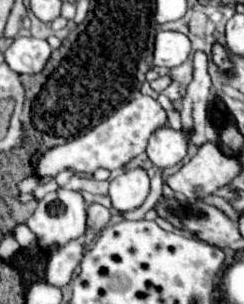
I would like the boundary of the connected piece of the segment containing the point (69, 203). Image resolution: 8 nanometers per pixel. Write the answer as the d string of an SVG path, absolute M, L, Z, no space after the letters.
M60 187L54 193L48 193L38 203L38 209L34 211L34 215L26 221L28 227L40 237L40 247L38 249L28 249L28 253L38 255L40 251L48 251L54 243L66 245L68 241L82 237L84 231L86 231L86 211L88 211L88 205L84 201L82 193L78 193L78 191L70 191L70 189Z

